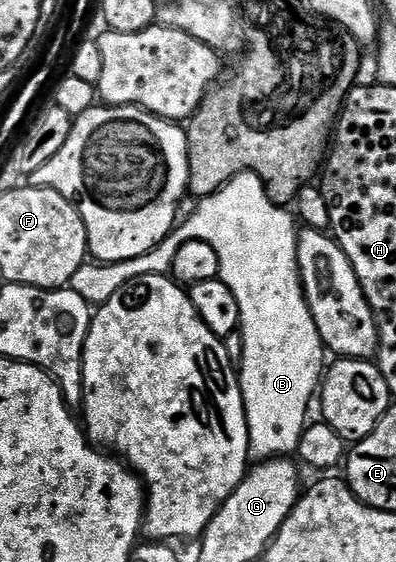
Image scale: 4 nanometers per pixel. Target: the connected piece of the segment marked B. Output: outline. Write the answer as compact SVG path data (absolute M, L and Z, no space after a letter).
M252 171L239 173L231 181L222 185L214 195L207 196L196 205L198 207L190 213L189 219L182 218L179 225L174 226L172 235L168 235L159 246L151 249L143 257L106 264L87 261L75 271L75 276L68 284L69 289L78 293L90 305L103 304L133 278L172 272L177 244L186 243L188 239L207 241L207 245L211 245L211 249L219 253L221 282L227 285L227 289L231 289L231 293L235 293L235 301L239 301L241 314L239 330L242 335L239 378L249 430L250 460L264 461L292 456L297 450L305 432L307 420L310 418L308 417L309 402L312 399L314 402L327 370L327 358L325 359L327 348L325 342L319 337L319 329L315 329L315 317L311 317L311 309L305 300L301 270L297 264L298 224L286 208L269 200L269 194L265 192L265 183Z

